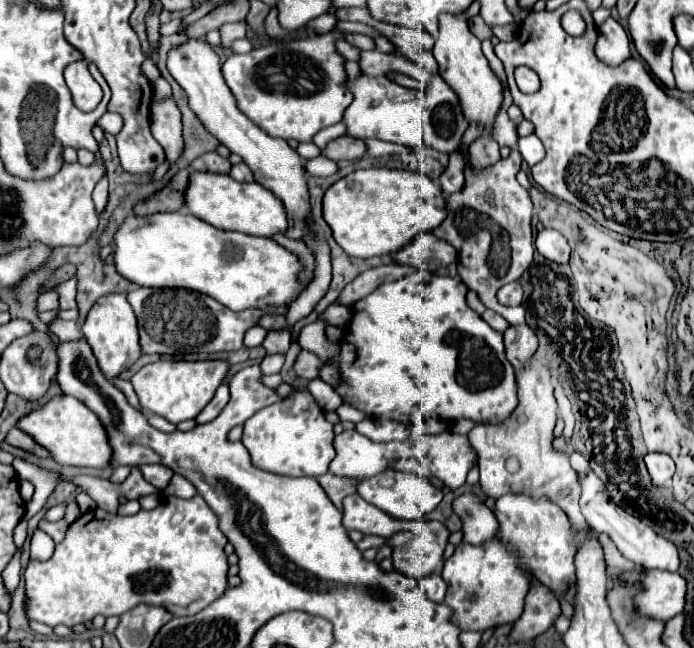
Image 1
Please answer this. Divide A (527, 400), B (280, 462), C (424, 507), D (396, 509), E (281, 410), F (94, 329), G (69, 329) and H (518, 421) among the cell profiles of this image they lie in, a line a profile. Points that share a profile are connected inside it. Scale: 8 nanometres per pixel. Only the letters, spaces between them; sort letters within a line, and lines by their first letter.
A H
B E
C D
F
G

